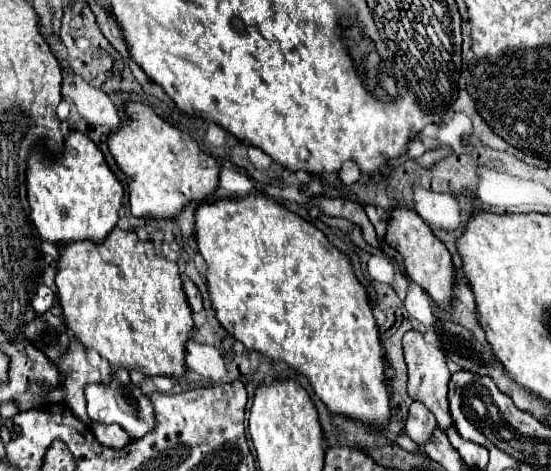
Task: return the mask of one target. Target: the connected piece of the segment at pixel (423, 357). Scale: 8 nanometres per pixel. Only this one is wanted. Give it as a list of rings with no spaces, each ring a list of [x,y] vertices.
[[[418,330],[406,332],[404,338],[402,338],[402,346],[404,346],[404,360],[406,360],[406,366],[408,366],[408,396],[412,400],[422,402],[434,414],[438,428],[446,430],[448,426],[452,426],[450,412],[448,412],[450,370],[446,366],[446,358],[444,358],[442,350],[436,344],[426,342],[424,334],[420,334]]]

